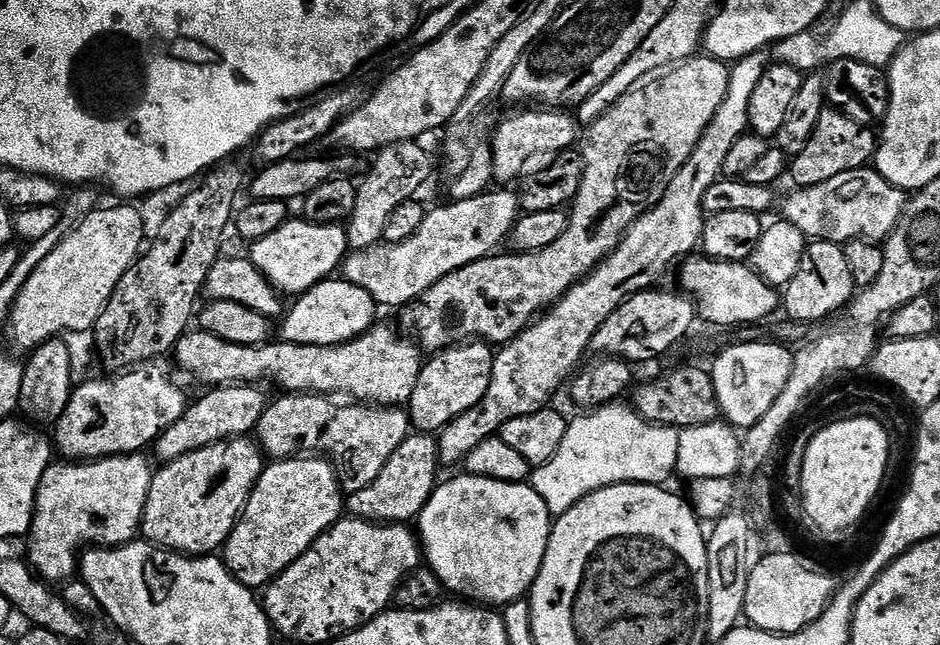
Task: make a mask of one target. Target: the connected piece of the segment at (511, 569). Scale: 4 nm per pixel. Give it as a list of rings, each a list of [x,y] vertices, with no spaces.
[[[461,474],[445,484],[444,481],[437,483],[426,506],[420,511],[418,539],[427,567],[449,593],[457,592],[460,595],[457,597],[484,606],[503,606],[529,595],[533,582],[538,578],[542,558],[546,558],[553,523],[552,511],[546,502],[542,502],[538,490],[534,490],[531,483],[515,484]]]

